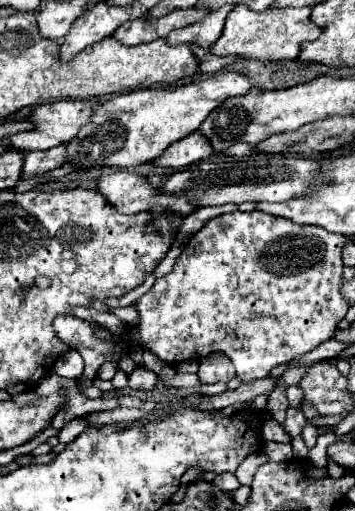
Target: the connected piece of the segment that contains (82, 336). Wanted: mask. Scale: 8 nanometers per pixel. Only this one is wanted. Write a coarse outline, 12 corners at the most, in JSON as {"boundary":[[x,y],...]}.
{"boundary":[[55,318],[55,334],[85,360],[83,388],[111,361],[115,342],[95,336],[96,322]]}

